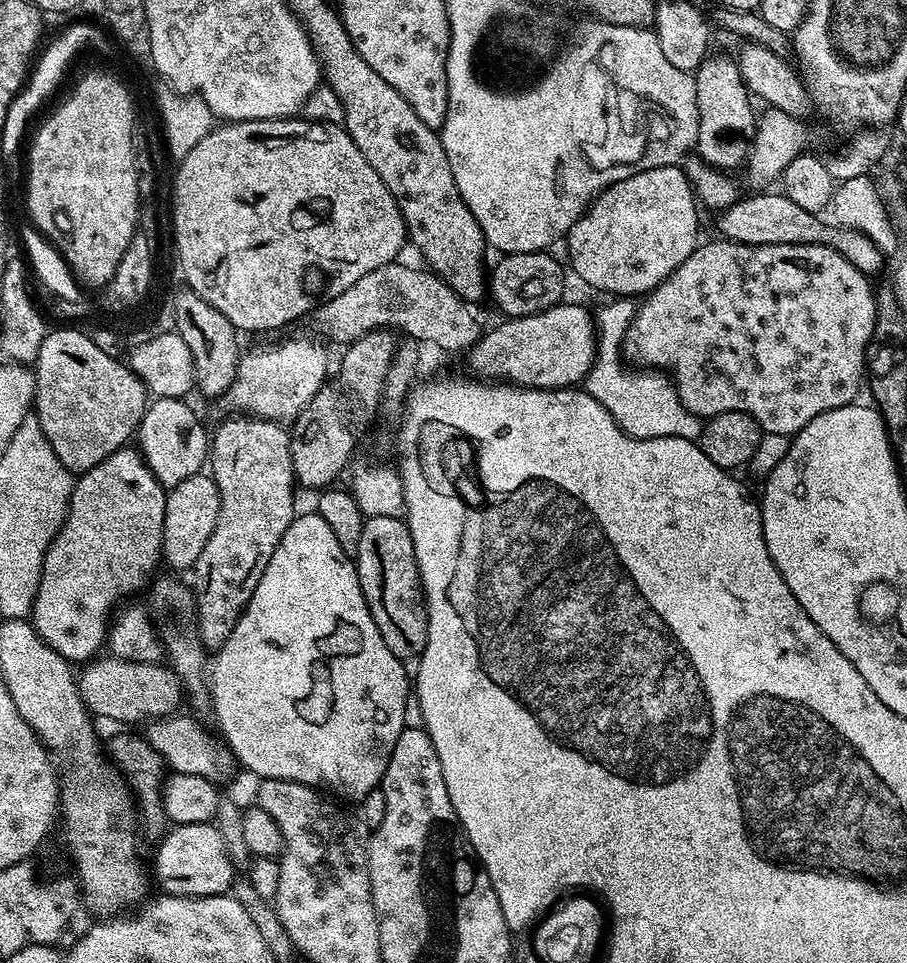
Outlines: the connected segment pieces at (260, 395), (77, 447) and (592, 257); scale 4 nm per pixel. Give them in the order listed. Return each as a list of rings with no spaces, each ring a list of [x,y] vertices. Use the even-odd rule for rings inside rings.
[[[296,336],[293,340],[282,341],[281,344],[268,344],[265,348],[254,349],[253,352],[245,351],[240,357],[234,382],[225,390],[222,397],[222,403],[229,408],[229,413],[260,416],[264,420],[277,422],[291,422],[298,414],[302,414],[302,410],[310,406],[314,394],[318,394],[318,390],[324,387],[324,375],[328,372],[329,349],[319,339],[309,336]]]
[[[56,328],[45,331],[42,350],[34,365],[36,373],[36,399],[34,414],[46,434],[46,442],[58,454],[58,462],[73,474],[89,472],[98,462],[110,458],[119,448],[125,447],[128,440],[137,435],[144,412],[150,403],[150,393],[144,387],[123,359],[111,357],[98,350],[88,337],[87,331],[76,328]]]
[[[677,165],[644,169],[630,178],[622,178],[596,196],[586,211],[574,222],[568,232],[568,260],[580,280],[585,280],[600,292],[609,292],[612,298],[640,298],[659,286],[698,247],[700,216],[696,213],[698,201],[688,173]]]

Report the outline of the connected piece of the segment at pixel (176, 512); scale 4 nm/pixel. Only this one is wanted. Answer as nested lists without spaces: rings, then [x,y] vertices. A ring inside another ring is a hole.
[[[196,472],[186,482],[178,482],[178,486],[167,489],[166,518],[162,522],[163,563],[169,564],[177,573],[195,569],[198,554],[210,542],[210,534],[214,534],[214,526],[218,522],[220,509],[220,491],[211,474]]]

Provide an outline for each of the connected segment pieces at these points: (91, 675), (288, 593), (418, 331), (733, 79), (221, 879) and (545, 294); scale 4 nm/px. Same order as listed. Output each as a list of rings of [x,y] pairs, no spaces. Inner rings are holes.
[[[111,654],[105,655],[105,660],[100,659],[85,663],[78,672],[80,697],[93,717],[132,726],[128,724],[143,725],[147,720],[158,720],[181,711],[180,703],[185,703],[186,693],[171,668],[163,663],[122,662]]]
[[[310,510],[305,516],[304,513],[297,515],[290,522],[286,534],[282,534],[282,542],[278,542],[274,558],[266,562],[266,570],[262,570],[262,578],[258,578],[258,586],[234,626],[234,634],[230,634],[230,638],[226,638],[226,642],[215,653],[210,664],[210,708],[216,711],[216,720],[224,731],[222,739],[241,769],[249,768],[256,778],[289,780],[308,784],[317,790],[329,788],[324,790],[349,796],[352,802],[359,802],[363,796],[370,794],[370,790],[381,787],[394,742],[398,742],[404,733],[406,706],[410,703],[410,672],[404,668],[407,668],[405,661],[390,654],[390,646],[382,642],[382,634],[378,634],[378,626],[374,626],[374,618],[366,606],[366,598],[358,582],[353,557],[343,553],[325,519],[316,510]]]
[[[400,263],[378,266],[378,270],[370,270],[370,274],[358,278],[350,290],[328,296],[325,304],[317,303],[310,316],[310,321],[316,327],[315,335],[329,345],[347,346],[368,332],[401,328],[404,336],[440,344],[444,352],[467,353],[482,335],[482,327],[471,312],[473,309],[435,272],[423,267],[407,268]]]
[[[712,54],[701,61],[694,75],[698,102],[698,134],[694,148],[699,159],[712,168],[743,169],[752,150],[752,139],[756,137],[758,112],[752,109],[754,100],[744,85],[737,61],[732,56]]]
[[[215,823],[211,824],[178,824],[169,827],[169,832],[165,834],[164,841],[160,844],[160,849],[156,852],[156,872],[154,868],[154,876],[160,879],[160,884],[165,893],[170,896],[219,896],[221,894],[227,893],[232,886],[232,880],[234,877],[234,869],[230,858],[226,854],[226,846],[222,842],[222,834],[218,834]]]
[[[547,251],[543,252],[510,252],[499,257],[500,261],[496,264],[496,269],[490,272],[490,300],[497,304],[505,313],[505,317],[529,316],[538,314],[547,308],[561,303],[564,296],[564,272],[560,269],[560,264],[554,257],[548,256]]]

